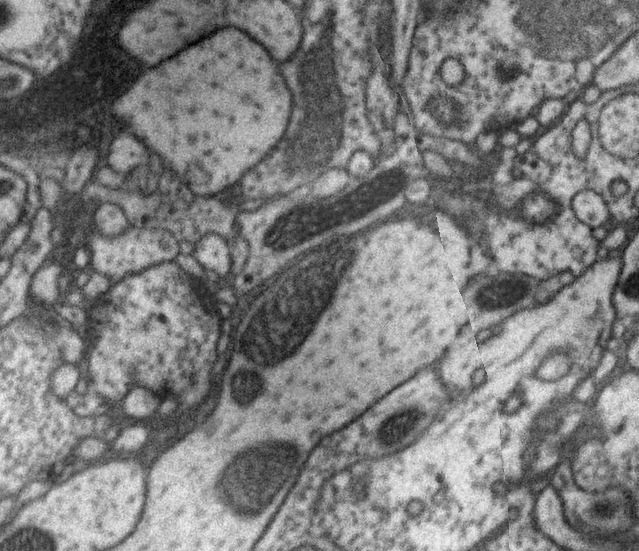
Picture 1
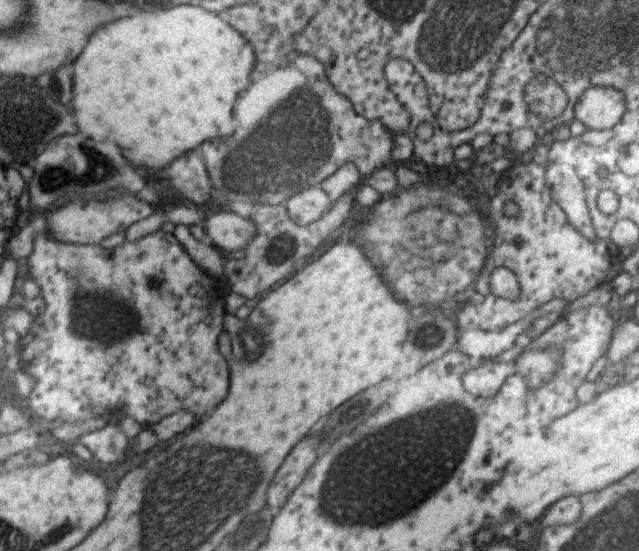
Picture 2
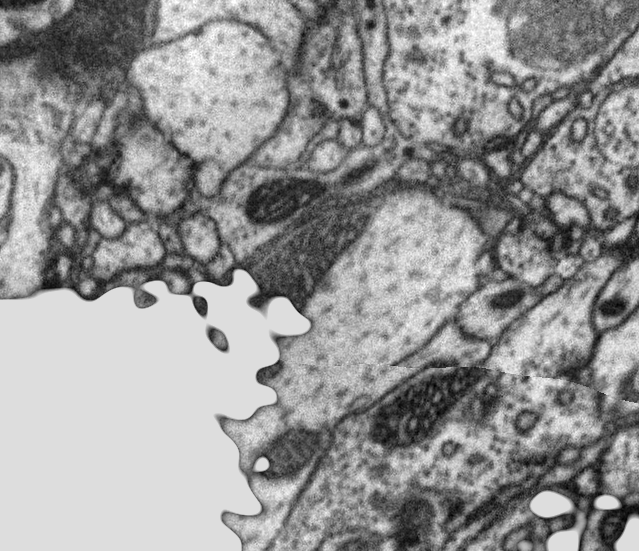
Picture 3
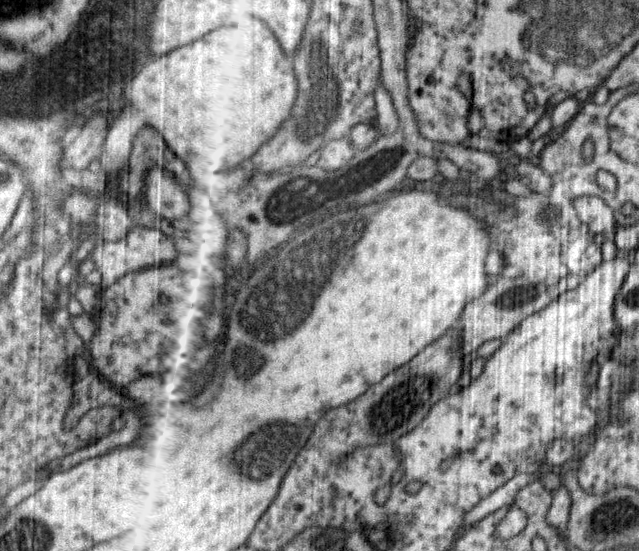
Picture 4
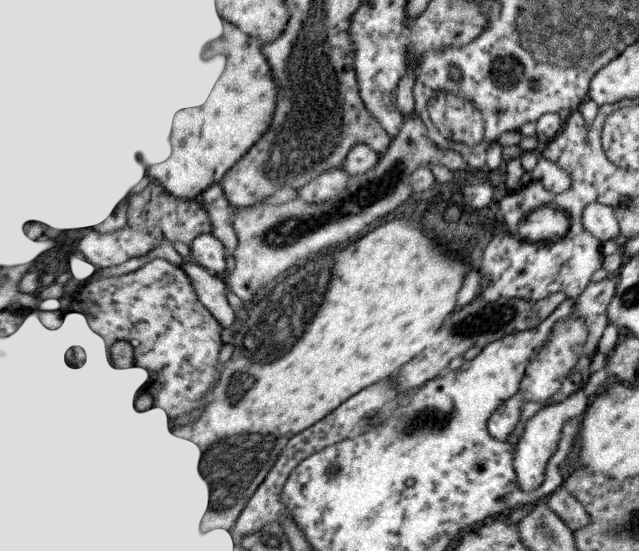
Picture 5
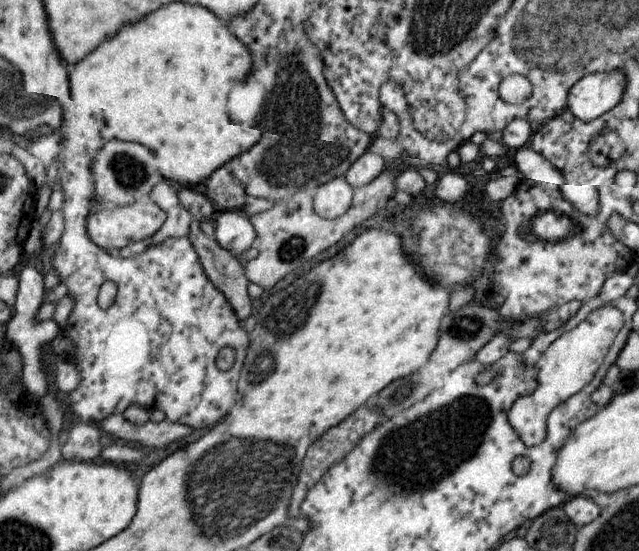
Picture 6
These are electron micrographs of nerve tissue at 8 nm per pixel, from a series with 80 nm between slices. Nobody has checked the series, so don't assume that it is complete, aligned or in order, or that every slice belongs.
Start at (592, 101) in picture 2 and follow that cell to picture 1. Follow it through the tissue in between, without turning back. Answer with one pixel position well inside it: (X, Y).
(638, 58)

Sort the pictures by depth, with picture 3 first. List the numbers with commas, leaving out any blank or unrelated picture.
3, 4, 1, 5, 6, 2

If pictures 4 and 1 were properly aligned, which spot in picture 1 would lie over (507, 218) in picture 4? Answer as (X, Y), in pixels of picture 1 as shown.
(501, 211)

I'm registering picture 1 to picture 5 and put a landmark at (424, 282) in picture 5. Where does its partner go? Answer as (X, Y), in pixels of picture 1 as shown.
(427, 284)

